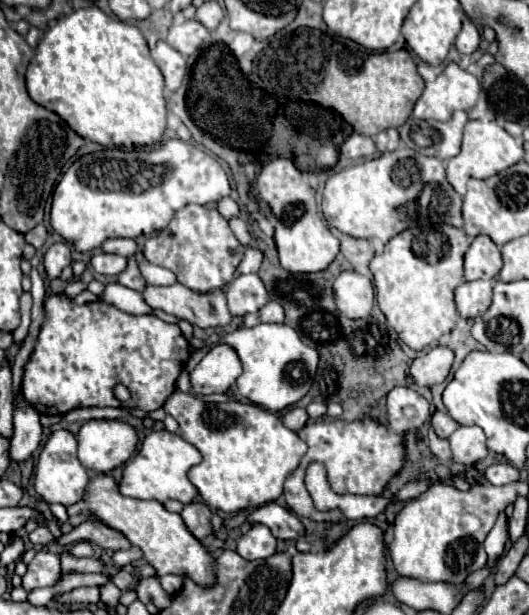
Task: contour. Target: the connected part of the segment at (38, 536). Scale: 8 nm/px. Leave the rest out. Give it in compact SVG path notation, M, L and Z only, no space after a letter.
M38 526L34 532L30 532L28 534L28 538L30 538L30 542L32 544L40 544L40 546L46 546L46 544L50 544L52 540L54 540L54 536L50 534L50 530L46 528L46 526Z

